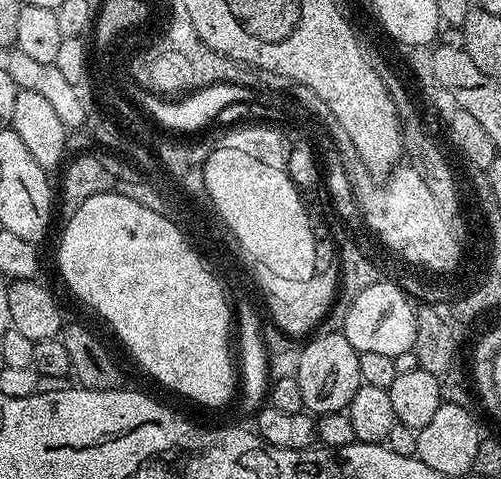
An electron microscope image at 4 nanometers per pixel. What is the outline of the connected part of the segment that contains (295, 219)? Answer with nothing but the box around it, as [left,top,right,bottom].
[206,147,318,282]

